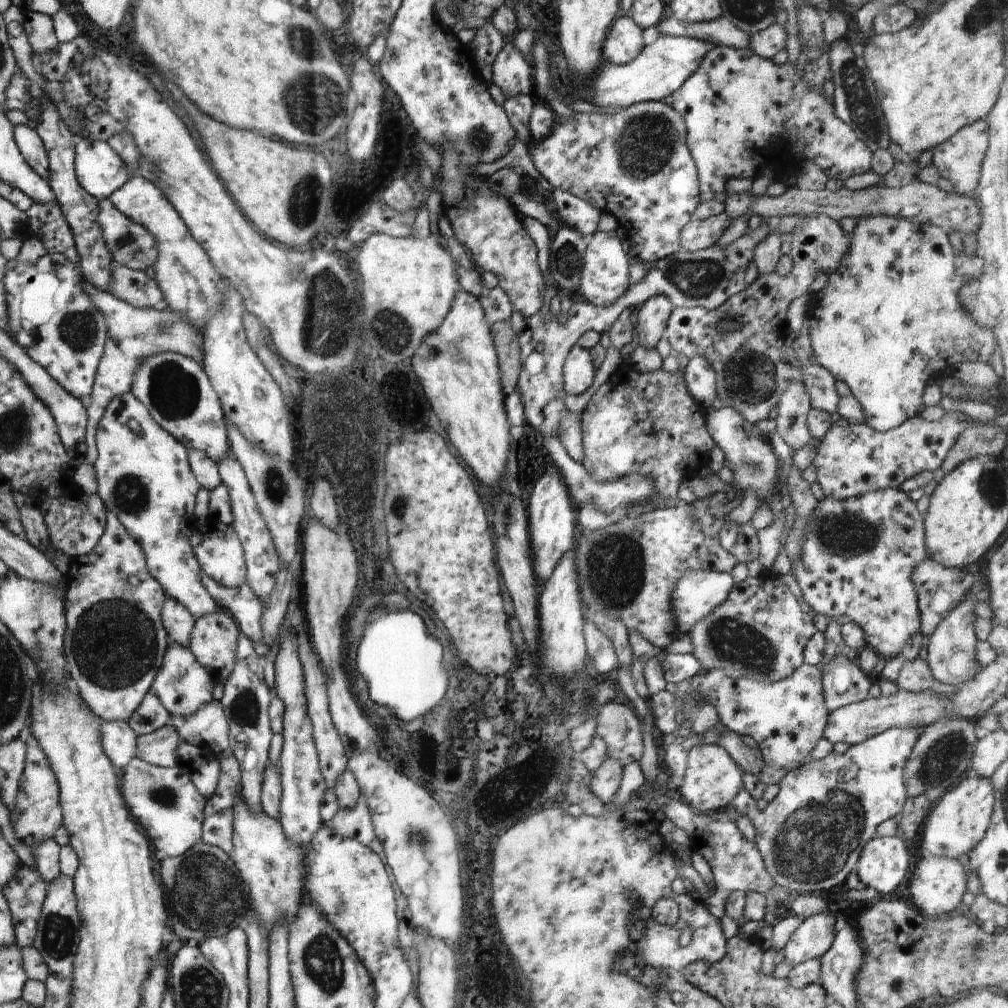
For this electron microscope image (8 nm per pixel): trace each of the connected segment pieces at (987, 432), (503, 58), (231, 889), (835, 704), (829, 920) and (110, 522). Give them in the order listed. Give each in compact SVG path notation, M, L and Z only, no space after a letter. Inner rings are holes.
M970 424L950 448L941 465L942 471L948 474L962 462L975 457L998 456L1005 447L1006 439L1006 431L1000 427Z
M506 42L492 66L492 83L496 84L504 99L516 94L533 95L533 66L526 62L522 52L514 48L512 42Z
M201 840L182 856L168 856L161 860L160 864L160 876L162 876L162 889L166 895L168 920L172 920L170 923L174 926L174 932L180 940L183 942L196 940L200 944L208 936L226 934L231 929L241 926L241 922L250 909L250 892L236 864L222 848L211 846L206 840Z
M846 654L834 656L824 664L822 684L828 713L867 699L872 686L856 660L850 660Z
M833 913L805 918L784 946L783 962L795 967L805 960L820 959L834 942L836 921L837 916Z
M107 512L104 535L94 550L86 556L69 559L69 570L64 575L67 623L63 639L65 669L73 687L101 722L128 721L148 696L168 649L168 632L161 618L166 595L162 586L149 574L142 548L130 538L112 512Z

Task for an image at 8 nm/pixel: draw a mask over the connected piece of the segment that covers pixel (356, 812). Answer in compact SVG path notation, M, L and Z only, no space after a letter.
M361 794L353 809L340 808L334 818L324 825L330 826L333 832L344 838L352 838L371 848L383 861L385 860L382 843L376 836L371 812L364 795Z

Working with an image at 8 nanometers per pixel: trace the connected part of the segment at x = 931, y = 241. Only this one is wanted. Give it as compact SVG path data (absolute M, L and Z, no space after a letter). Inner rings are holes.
M878 214L878 216L862 216L858 218L856 226L850 235L850 245L846 255L837 264L834 273L828 275L828 285L822 290L822 296L818 300L818 306L812 312L812 318L806 320L809 330L809 336L812 340L812 349L814 355L823 368L826 368L833 375L835 381L845 382L852 391L852 395L858 398L858 402L864 408L864 416L866 416L865 426L870 426L879 432L890 431L900 426L902 422L913 418L921 413L925 407L922 401L922 394L929 385L931 376L934 376L936 370L948 368L950 374L954 376L958 366L964 362L978 362L982 364L990 364L990 356L994 354L997 343L995 335L990 328L980 326L974 322L959 300L959 291L964 284L970 280L980 278L984 273L984 260L978 254L977 256L968 256L965 252L956 255L949 241L948 226L938 225L934 223L921 223L920 220L908 219L907 217L894 218L894 216L886 216L886 214Z

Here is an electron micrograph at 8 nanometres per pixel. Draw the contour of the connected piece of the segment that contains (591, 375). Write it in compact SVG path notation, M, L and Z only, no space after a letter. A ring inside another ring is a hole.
M575 345L568 357L563 368L562 382L564 382L564 392L567 394L584 394L593 384L596 376L594 367L588 349Z

